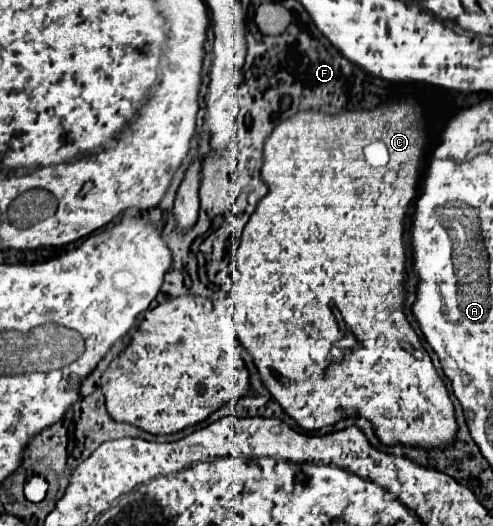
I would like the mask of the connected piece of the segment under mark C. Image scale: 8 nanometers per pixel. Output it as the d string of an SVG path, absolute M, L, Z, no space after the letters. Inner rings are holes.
M406 101L386 105L386 107L376 107L372 111L344 111L344 113L338 113L338 115L324 115L324 113L318 113L318 111L296 113L294 117L280 121L278 127L272 131L272 135L268 137L268 141L264 145L262 179L266 181L270 191L262 199L262 203L258 203L258 209L254 211L248 225L244 227L240 247L238 247L238 253L236 253L238 272L235 276L231 276L233 285L230 291L225 296L224 302L213 302L213 297L211 301L214 305L217 325L223 327L223 308L227 309L229 306L232 308L230 301L228 301L228 295L234 295L232 318L234 325L236 325L238 341L254 357L254 363L258 367L260 379L266 385L266 389L284 407L284 411L290 417L296 419L296 423L302 429L316 431L316 429L334 425L340 419L362 413L362 417L366 417L374 425L380 441L384 441L388 445L402 443L402 445L422 447L422 449L444 449L456 437L458 425L456 425L456 417L454 417L454 405L448 397L448 389L446 389L442 377L438 375L438 371L434 369L434 365L430 361L430 355L424 353L420 359L416 359L412 355L412 351L402 347L404 343L420 343L416 331L410 327L410 323L404 315L404 305L402 305L404 303L402 271L404 271L404 263L406 263L406 251L404 251L404 239L402 237L404 237L404 217L406 217L406 211L408 211L408 207L410 207L410 203L416 195L424 147L426 147L424 123L422 123L420 115L414 111L414 105L410 105ZM330 303L334 303L334 307L340 311L348 331L356 337L358 347L354 347L354 349L340 347L342 331L338 327L338 321L332 313Z

